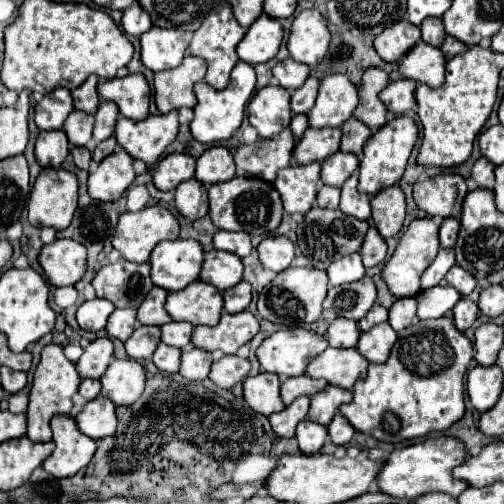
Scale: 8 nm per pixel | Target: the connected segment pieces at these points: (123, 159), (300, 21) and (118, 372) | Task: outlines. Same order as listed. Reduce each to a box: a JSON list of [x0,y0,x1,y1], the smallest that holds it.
[[88,148,134,202],[286,10,330,66],[102,360,144,406]]

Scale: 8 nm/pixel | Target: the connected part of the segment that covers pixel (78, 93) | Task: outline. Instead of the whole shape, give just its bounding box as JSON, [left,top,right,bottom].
[72,76,100,114]

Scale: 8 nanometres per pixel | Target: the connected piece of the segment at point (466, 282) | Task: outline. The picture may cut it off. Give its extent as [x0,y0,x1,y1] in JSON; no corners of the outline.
[446,264,476,296]

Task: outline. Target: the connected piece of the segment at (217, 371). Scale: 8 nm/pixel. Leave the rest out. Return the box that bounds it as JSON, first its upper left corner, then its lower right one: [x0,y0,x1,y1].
[210,356,250,388]

